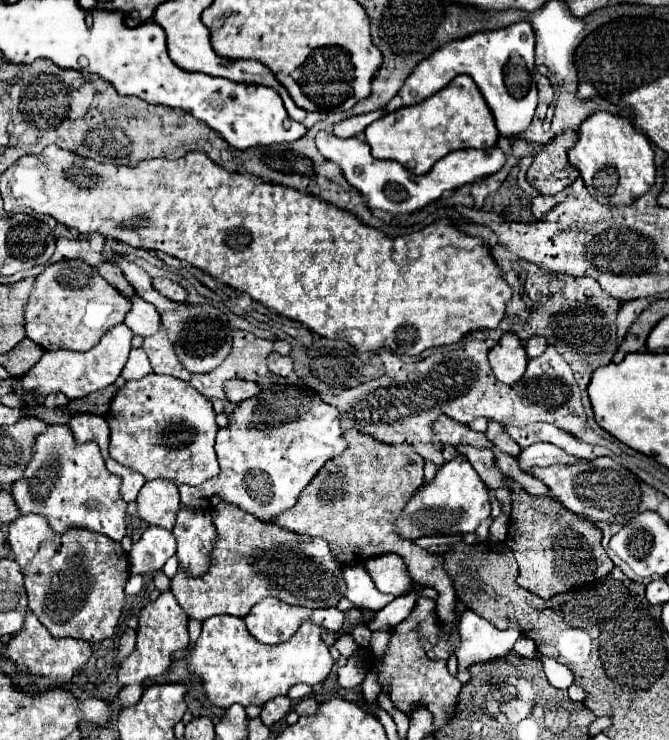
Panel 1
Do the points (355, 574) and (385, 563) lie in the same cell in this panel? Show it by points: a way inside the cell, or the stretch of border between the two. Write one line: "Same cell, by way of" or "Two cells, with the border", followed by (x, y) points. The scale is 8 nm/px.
Two cells, with the border (362, 564), (364, 570), (370, 574), (370, 578), (374, 581), (376, 588), (384, 594), (391, 594), (395, 597)

